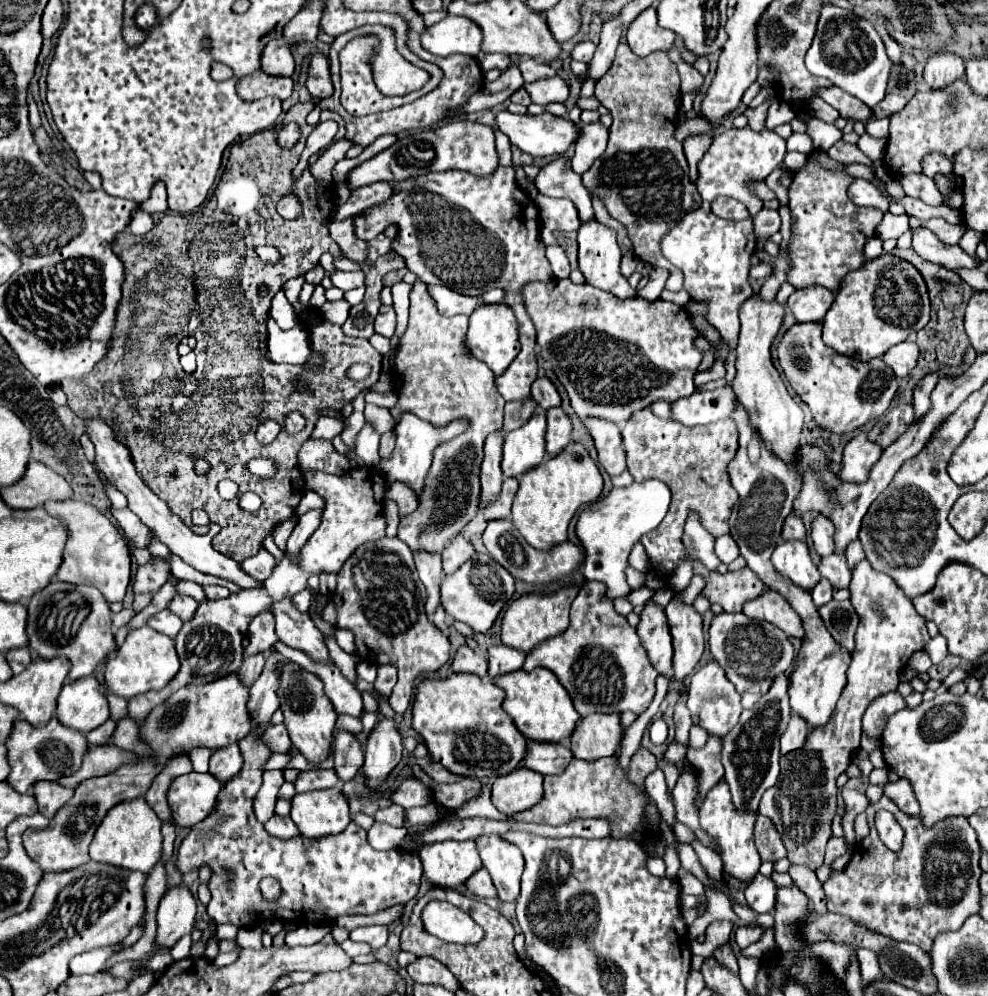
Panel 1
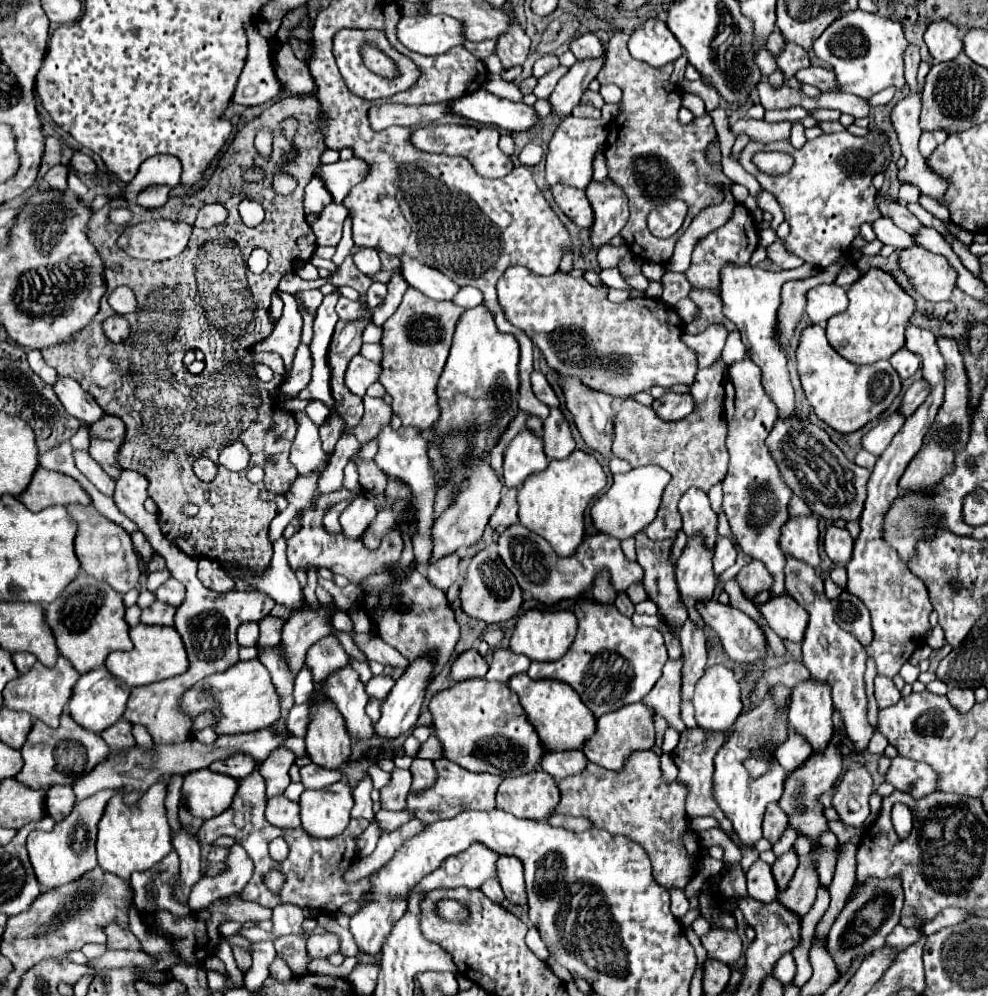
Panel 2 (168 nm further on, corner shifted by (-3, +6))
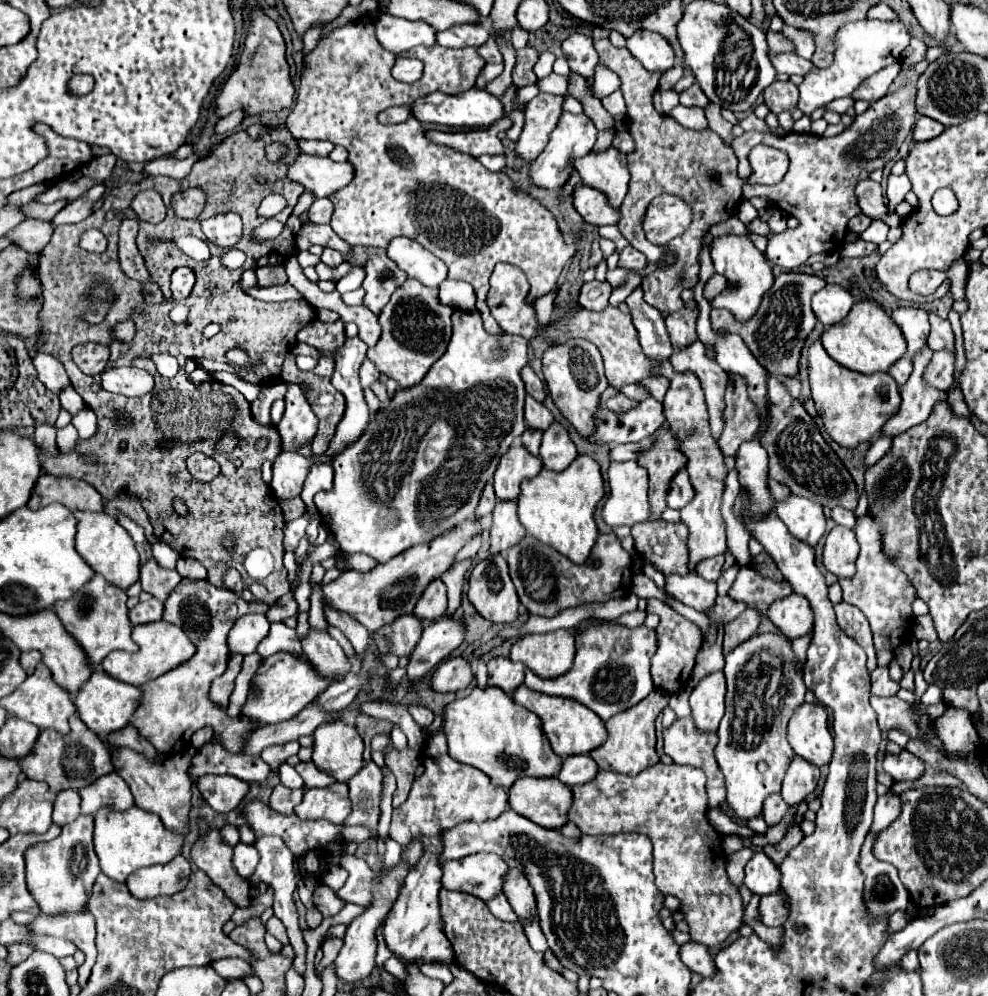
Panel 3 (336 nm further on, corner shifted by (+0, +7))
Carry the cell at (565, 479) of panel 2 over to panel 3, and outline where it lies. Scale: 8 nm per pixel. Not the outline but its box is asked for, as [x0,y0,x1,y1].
[518,456,604,564]

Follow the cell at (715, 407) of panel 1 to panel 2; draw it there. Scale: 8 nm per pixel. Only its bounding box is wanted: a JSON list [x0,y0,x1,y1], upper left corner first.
[651,393,695,421]

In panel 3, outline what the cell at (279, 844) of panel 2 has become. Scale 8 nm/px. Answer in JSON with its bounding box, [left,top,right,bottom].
[250,836,306,974]

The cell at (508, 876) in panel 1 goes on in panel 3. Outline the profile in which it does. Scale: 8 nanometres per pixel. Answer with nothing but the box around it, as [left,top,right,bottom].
[502,868,536,920]

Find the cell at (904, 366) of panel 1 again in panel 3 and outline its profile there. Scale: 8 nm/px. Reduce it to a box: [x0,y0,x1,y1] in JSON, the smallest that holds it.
[888,356,912,386]

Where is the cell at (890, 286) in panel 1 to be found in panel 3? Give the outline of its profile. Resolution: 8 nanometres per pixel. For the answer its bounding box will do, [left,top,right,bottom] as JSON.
[822,300,906,374]

